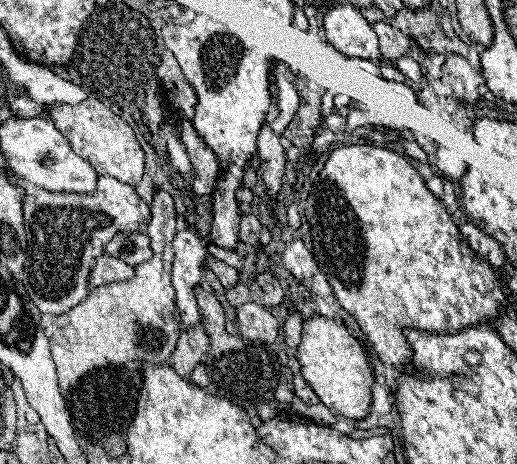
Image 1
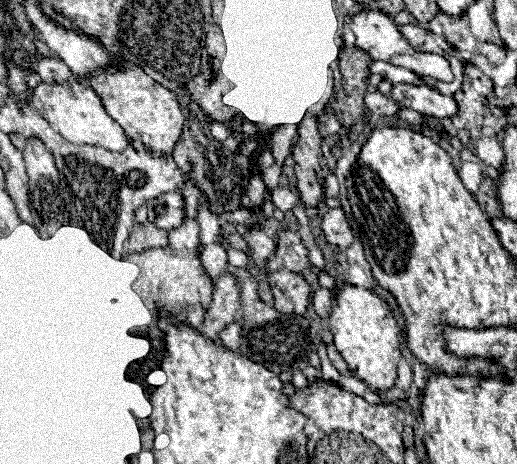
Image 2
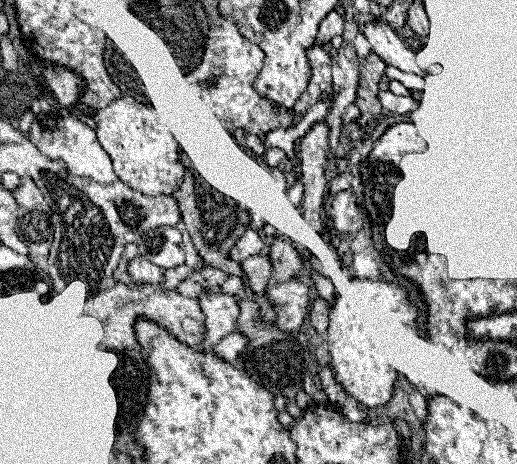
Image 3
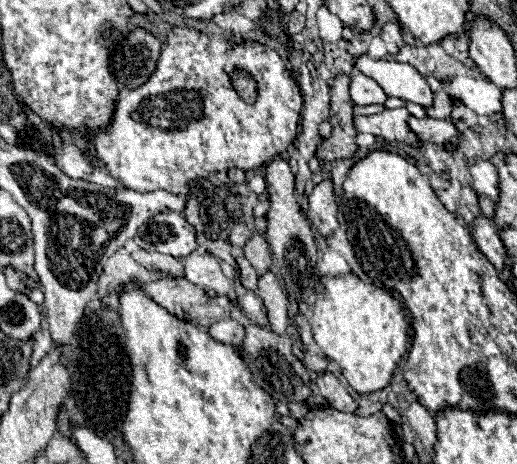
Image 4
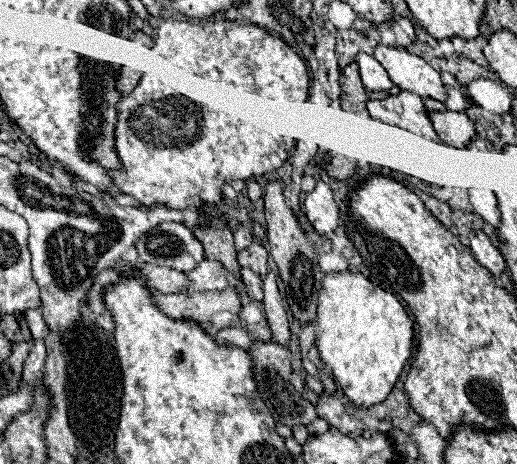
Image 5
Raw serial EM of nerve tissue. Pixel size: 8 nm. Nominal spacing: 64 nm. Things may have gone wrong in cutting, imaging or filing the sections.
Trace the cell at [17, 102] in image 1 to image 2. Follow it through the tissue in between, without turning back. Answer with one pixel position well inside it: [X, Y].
[53, 70]

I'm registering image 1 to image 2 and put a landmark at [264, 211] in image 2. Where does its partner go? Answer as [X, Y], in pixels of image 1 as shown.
[236, 243]

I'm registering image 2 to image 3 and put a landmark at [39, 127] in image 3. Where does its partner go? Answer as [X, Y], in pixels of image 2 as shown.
[45, 94]

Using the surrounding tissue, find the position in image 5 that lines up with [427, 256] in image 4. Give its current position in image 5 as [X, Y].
[425, 263]

